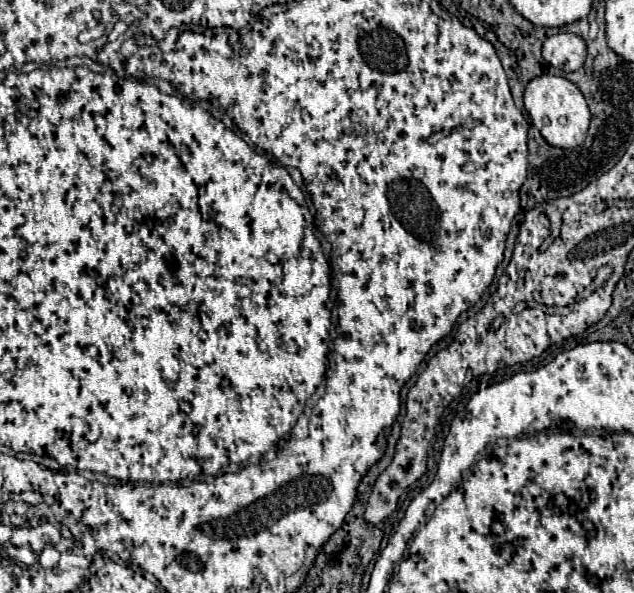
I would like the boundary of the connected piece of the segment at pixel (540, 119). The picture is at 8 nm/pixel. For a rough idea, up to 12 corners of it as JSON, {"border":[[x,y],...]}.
{"border":[[543,73],[525,109],[549,145],[585,143],[591,113],[565,77]]}

